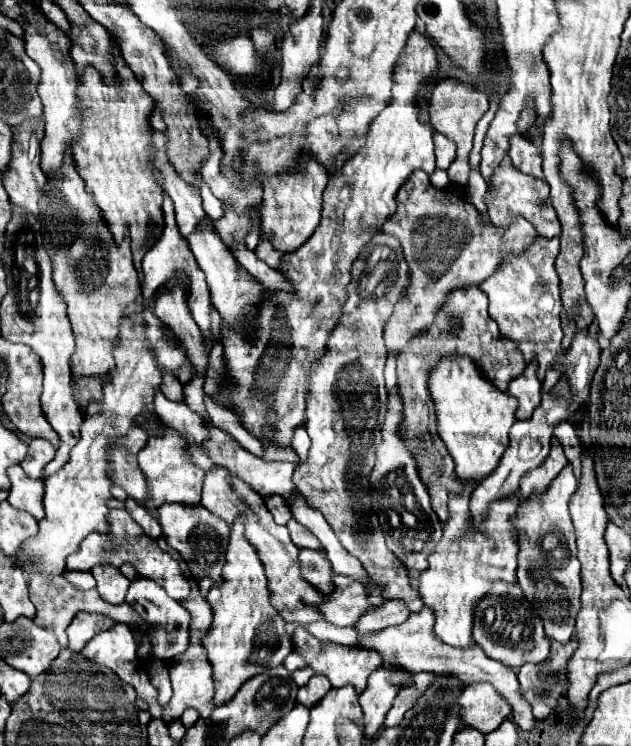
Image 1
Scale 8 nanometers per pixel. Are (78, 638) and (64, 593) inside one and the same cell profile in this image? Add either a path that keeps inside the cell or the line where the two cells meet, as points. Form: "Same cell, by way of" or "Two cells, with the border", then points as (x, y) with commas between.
Two cells, with the border (68, 646), (66, 629), (79, 612), (101, 613), (116, 620), (116, 623)

